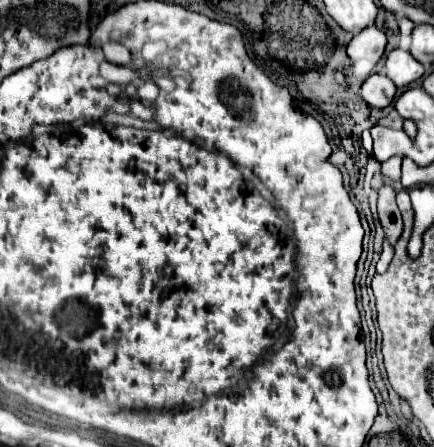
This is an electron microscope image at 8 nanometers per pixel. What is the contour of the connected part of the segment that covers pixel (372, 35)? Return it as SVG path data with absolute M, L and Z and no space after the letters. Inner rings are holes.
M369 26L363 32L355 34L353 40L347 44L347 56L353 62L369 60L371 64L377 64L385 52L385 44L387 44L387 36L375 26Z

